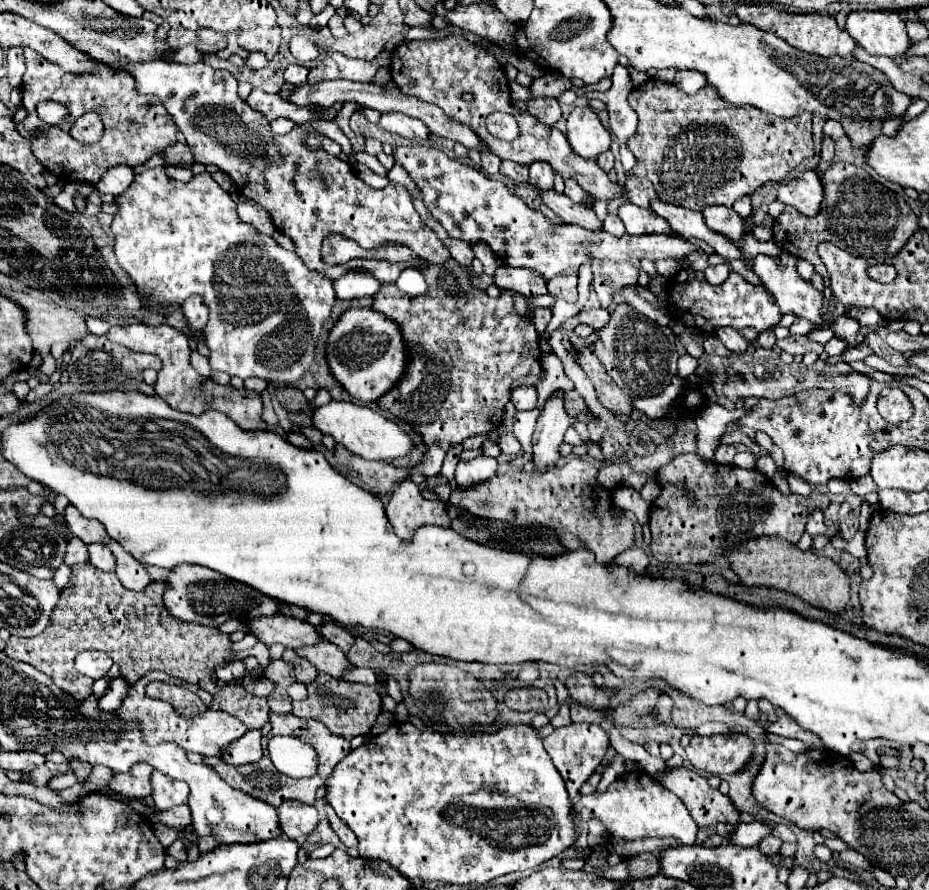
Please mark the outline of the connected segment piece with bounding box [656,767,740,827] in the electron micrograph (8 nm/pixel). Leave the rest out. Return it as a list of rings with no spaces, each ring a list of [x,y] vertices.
[[[686,767],[666,769],[666,771],[658,771],[656,779],[658,779],[658,783],[662,783],[672,793],[676,793],[686,803],[686,807],[688,807],[692,819],[698,823],[698,827],[712,827],[712,825],[718,825],[718,823],[730,823],[730,825],[740,823],[740,811],[732,805],[730,797],[722,795],[718,789],[710,787],[706,777],[700,771],[686,769]]]

